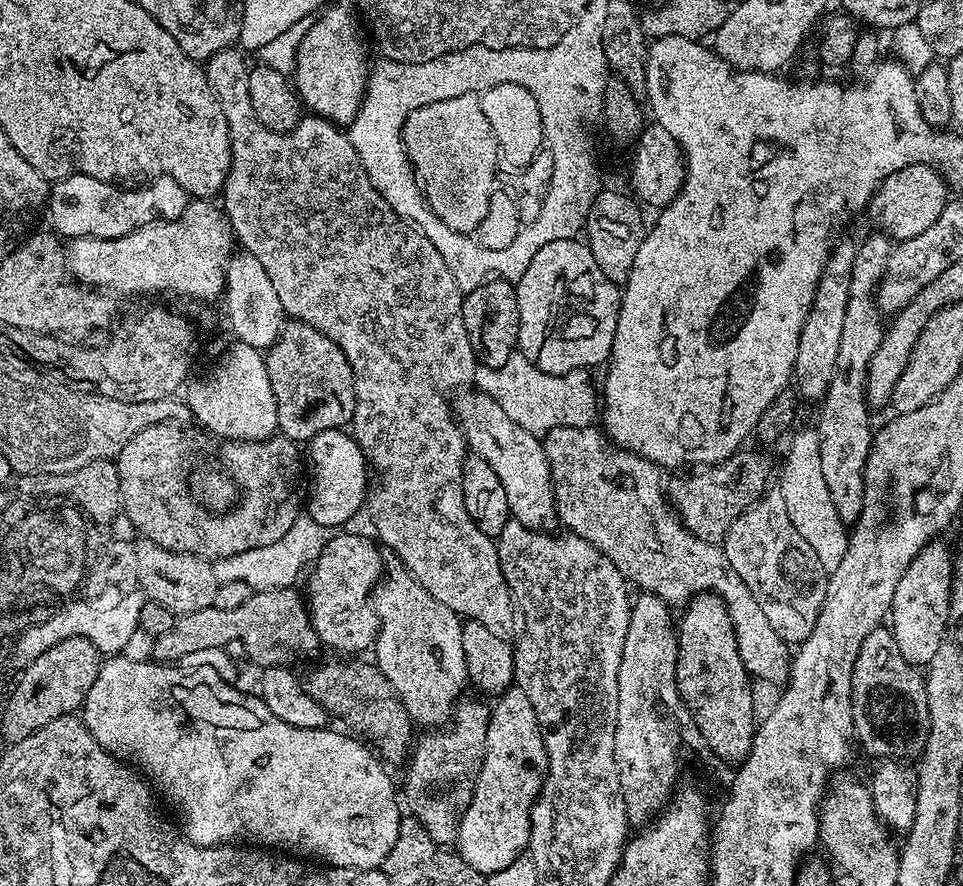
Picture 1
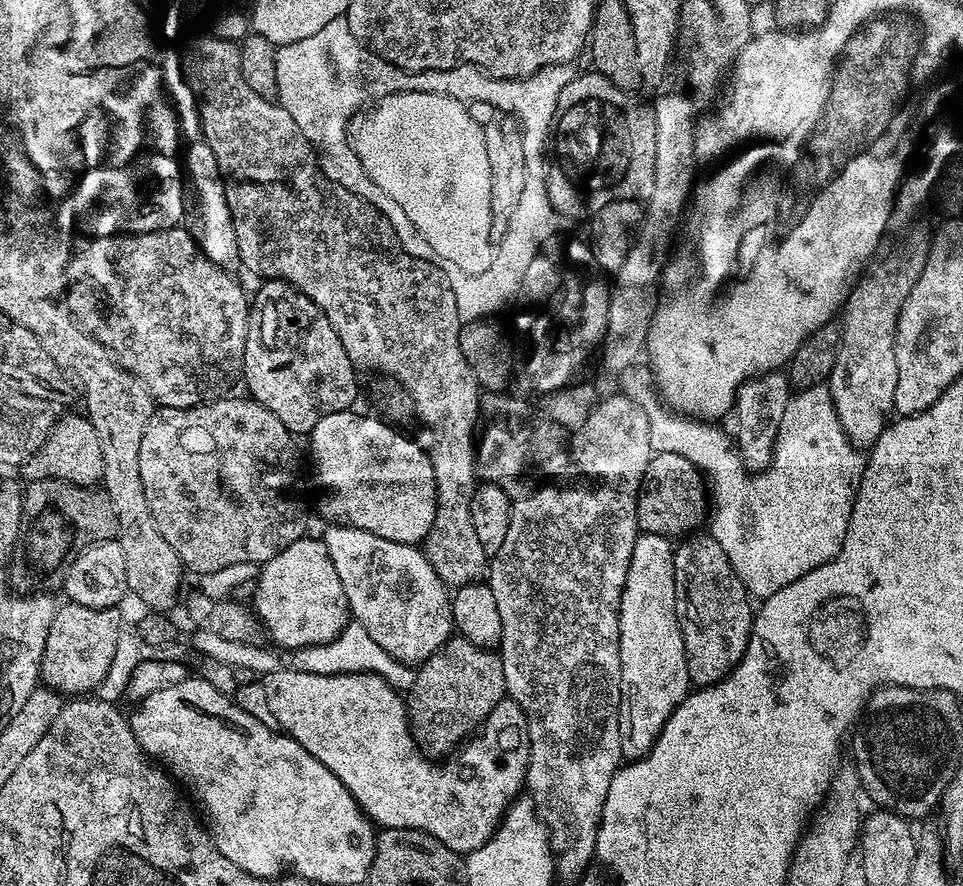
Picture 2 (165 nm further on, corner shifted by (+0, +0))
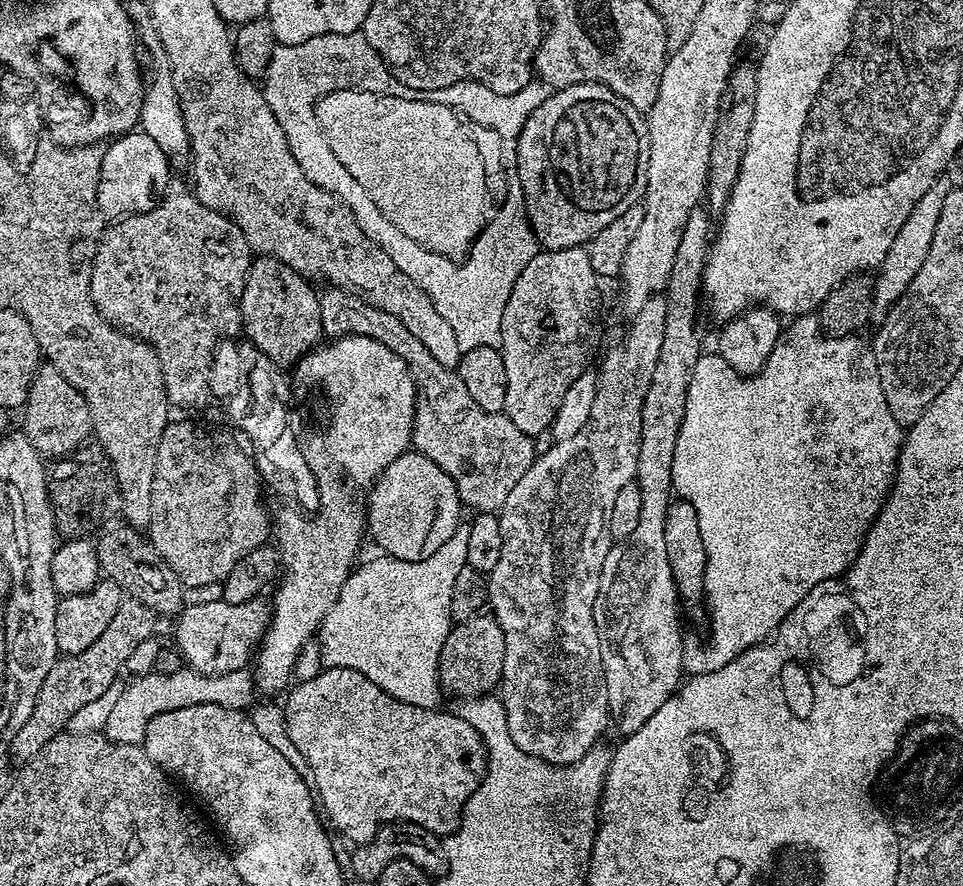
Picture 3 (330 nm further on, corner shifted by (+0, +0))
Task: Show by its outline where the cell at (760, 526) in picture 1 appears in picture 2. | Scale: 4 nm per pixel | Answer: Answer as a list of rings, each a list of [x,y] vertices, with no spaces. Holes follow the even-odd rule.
[[[777,370],[750,380],[737,392],[734,405],[736,416],[736,440],[734,442],[744,466],[750,470],[765,469],[772,461],[776,446],[778,426],[782,422],[782,414],[786,414],[786,406],[790,399],[790,385],[787,375]]]

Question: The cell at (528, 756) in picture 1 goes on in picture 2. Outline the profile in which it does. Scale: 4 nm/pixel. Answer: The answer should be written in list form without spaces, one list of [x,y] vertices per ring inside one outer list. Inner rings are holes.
[[[284,666],[277,673],[270,673],[263,677],[264,682],[264,704],[268,707],[268,712],[277,720],[275,723],[287,735],[308,751],[314,758],[318,758],[318,762],[322,762],[322,766],[330,769],[338,779],[344,783],[346,790],[350,790],[350,794],[356,799],[356,804],[364,812],[365,816],[372,821],[373,825],[379,826],[381,829],[386,828],[421,828],[423,832],[428,832],[434,838],[438,838],[438,842],[442,842],[446,846],[450,846],[450,850],[467,854],[478,850],[487,840],[491,840],[496,829],[500,826],[508,807],[512,805],[513,800],[521,795],[522,789],[525,787],[528,779],[528,759],[530,758],[530,738],[528,737],[528,723],[526,722],[526,714],[522,710],[522,706],[518,706],[518,702],[511,698],[500,700],[493,708],[493,712],[488,716],[487,720],[479,729],[478,734],[473,735],[471,739],[463,745],[462,750],[457,751],[441,769],[434,768],[429,759],[426,759],[417,747],[415,740],[412,738],[412,731],[409,729],[408,714],[405,708],[405,701],[402,699],[401,693],[398,694],[390,685],[387,684],[384,676],[375,676],[372,672],[342,672],[339,676],[323,676],[322,674],[310,674],[309,672],[297,672],[291,666]]]

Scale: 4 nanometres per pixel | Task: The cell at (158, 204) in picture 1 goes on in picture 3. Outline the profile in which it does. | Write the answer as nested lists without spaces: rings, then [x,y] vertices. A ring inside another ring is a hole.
[[[133,130],[113,139],[104,148],[102,170],[98,178],[96,205],[100,207],[101,217],[123,218],[149,212],[158,196],[156,188],[163,189],[169,183],[168,171],[170,165],[166,154],[162,154],[158,142],[154,142],[150,134]]]

